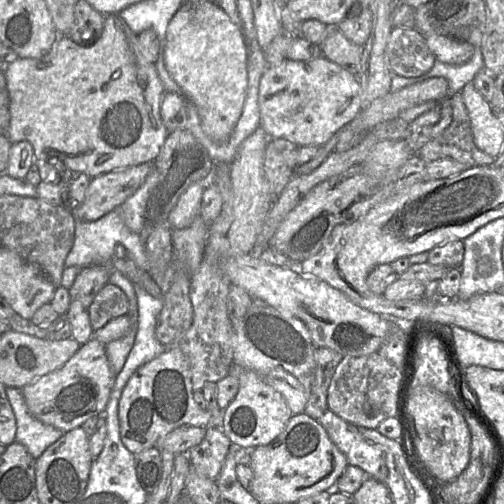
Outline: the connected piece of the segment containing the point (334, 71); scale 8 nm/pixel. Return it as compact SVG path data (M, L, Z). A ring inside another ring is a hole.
M324 56L310 61L295 61L285 59L277 65L269 65L263 73L258 93L258 103L260 108L260 126L264 129L270 139L284 138L297 144L298 146L323 146L340 129L349 124L361 111L361 87L357 77L338 64L330 61Z

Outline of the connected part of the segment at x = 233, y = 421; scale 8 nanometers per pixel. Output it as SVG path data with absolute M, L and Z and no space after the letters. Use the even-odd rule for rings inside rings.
M232 365L231 374L239 381L239 389L221 415L221 429L232 444L246 449L270 444L286 427L293 413L284 397L256 372Z

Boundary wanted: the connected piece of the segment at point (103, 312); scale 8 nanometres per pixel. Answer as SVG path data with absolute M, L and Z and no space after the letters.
M107 283L95 295L87 312L92 330L96 331L112 319L128 314L129 301L118 286Z

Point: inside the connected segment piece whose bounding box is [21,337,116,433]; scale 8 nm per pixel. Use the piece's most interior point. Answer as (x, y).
(65, 398)

